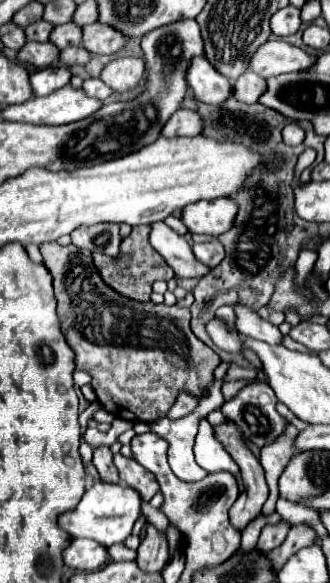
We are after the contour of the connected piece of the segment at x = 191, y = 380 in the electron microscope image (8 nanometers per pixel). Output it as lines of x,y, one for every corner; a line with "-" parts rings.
46,242
40,244
40,252
44,256
44,264
54,276
58,316
66,340
76,352
76,370
84,370
92,376
92,388
106,412
130,422
154,422
154,418
168,414
168,408
174,404
174,398
180,390
188,390
200,396
202,388
206,388
214,380
212,372
218,366
220,358
192,334
188,308
138,302
118,294
102,280
88,250
82,252
72,244
60,246
56,242

